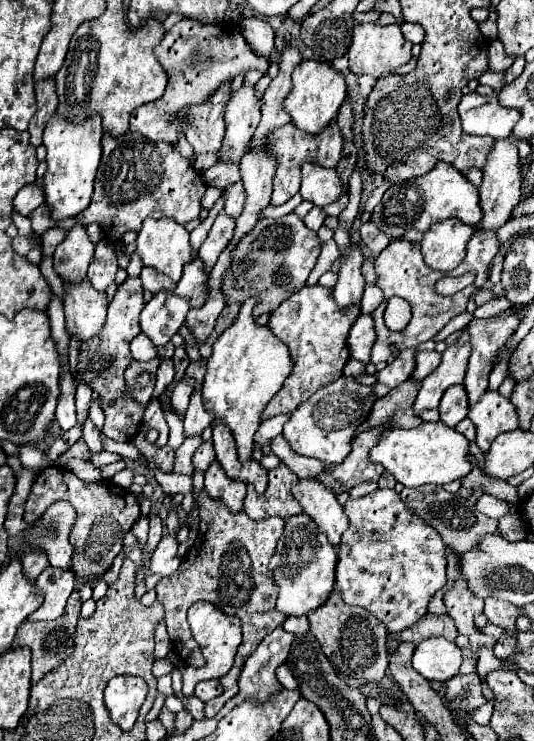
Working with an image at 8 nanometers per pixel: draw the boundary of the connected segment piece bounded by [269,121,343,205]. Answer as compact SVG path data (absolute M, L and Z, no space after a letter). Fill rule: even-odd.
M333 121L333 125L329 125L329 129L325 129L325 133L319 133L317 137L313 137L305 131L299 131L297 127L293 127L293 123L287 123L285 127L277 129L277 133L273 133L273 137L269 137L269 149L273 149L273 155L279 159L277 175L273 179L271 205L281 205L281 203L287 203L299 191L301 163L311 161L321 167L335 167L337 165L337 161L341 159L343 137L341 137L339 129L335 127L335 121Z

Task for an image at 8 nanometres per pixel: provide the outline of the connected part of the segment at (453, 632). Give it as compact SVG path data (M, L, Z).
M423 615L421 621L417 621L413 627L409 627L411 633L411 643L419 645L421 641L429 639L429 637L445 637L449 641L455 641L459 635L453 620L449 619L447 615Z

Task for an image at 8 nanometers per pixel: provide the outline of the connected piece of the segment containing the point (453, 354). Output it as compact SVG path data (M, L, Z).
M451 345L443 351L443 359L439 367L421 381L421 389L413 403L413 413L421 415L429 409L439 409L439 401L449 385L463 383L467 361L469 361L471 345Z

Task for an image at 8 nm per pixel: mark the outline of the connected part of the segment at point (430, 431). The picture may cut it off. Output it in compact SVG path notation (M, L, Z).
M425 423L415 429L385 429L379 437L377 445L371 449L369 459L385 467L401 485L405 487L421 487L425 483L445 485L453 479L461 479L471 471L471 463L467 461L469 441L447 427L445 423Z

